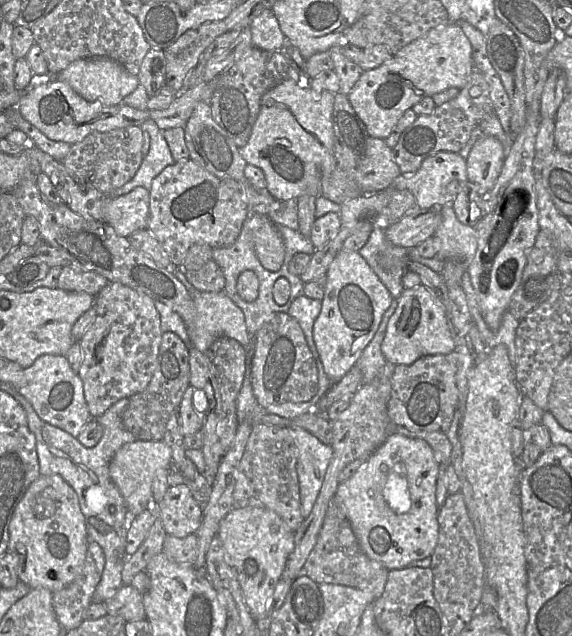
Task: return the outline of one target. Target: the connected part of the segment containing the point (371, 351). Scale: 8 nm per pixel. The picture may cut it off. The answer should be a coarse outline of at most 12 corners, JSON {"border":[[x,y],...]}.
{"border":[[393,298],[380,325],[355,367],[363,383],[373,381],[386,359],[381,350],[389,318],[397,308]]}

